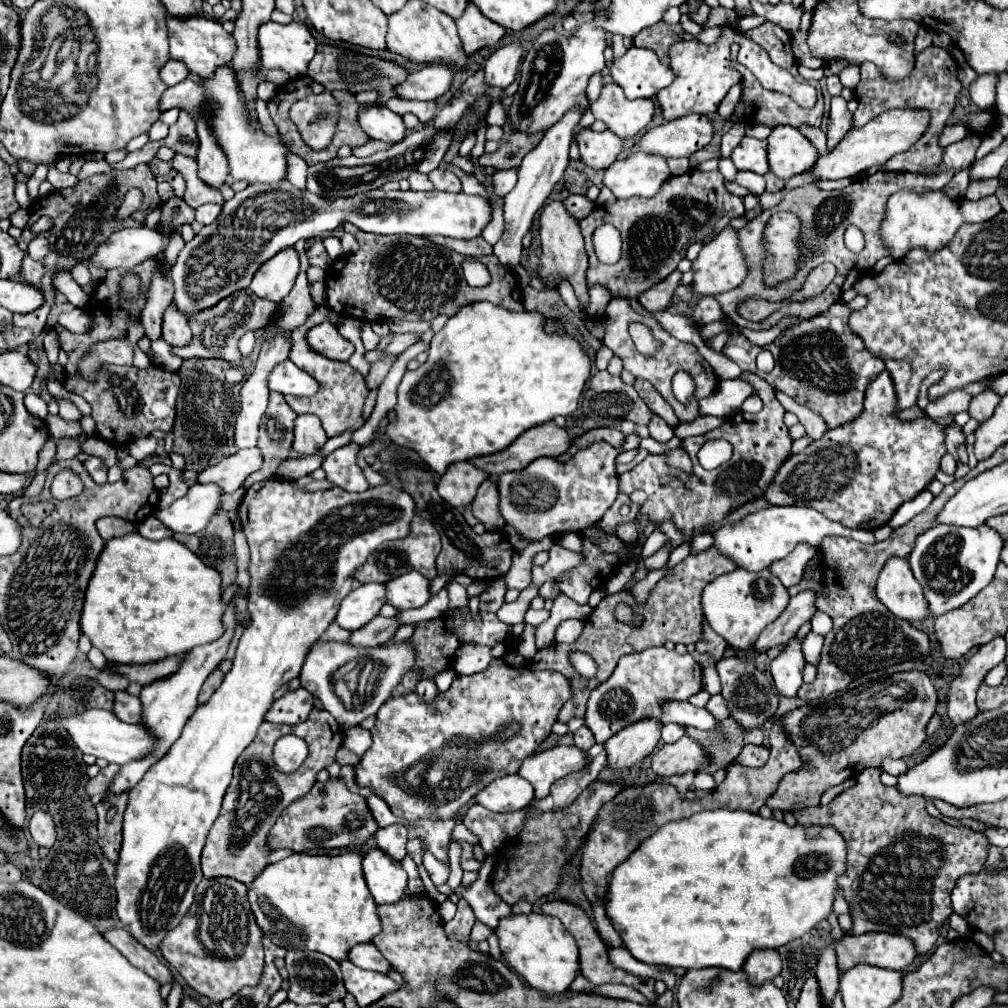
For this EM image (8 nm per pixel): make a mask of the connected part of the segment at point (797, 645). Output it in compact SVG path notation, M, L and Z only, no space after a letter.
M792 635L784 645L782 653L770 661L770 673L774 677L774 685L780 695L796 697L802 685L802 671L804 671L804 655L802 655L802 641Z

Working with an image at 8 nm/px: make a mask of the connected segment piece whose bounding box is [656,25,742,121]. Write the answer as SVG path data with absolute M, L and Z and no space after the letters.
M728 25L722 27L722 31L724 33L718 37L714 45L704 45L700 41L678 41L670 45L670 65L676 71L676 81L664 91L660 91L660 95L656 95L662 113L668 121L684 117L688 113L702 113L702 115L716 113L728 89L740 81L740 73L730 69L730 45L738 41L742 33L734 31Z

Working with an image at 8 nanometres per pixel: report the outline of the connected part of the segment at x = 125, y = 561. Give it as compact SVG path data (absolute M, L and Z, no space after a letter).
M128 533L106 541L106 547L96 563L90 579L84 611L80 619L82 633L90 637L104 657L112 663L156 663L170 655L182 655L198 645L216 641L224 633L222 617L226 603L222 601L220 573L204 565L188 547L174 537L162 541L144 539L138 533Z

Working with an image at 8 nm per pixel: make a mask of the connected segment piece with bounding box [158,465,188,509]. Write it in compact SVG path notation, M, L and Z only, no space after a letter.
M164 465L164 471L162 471L162 473L166 473L166 475L170 477L170 485L168 485L166 493L160 497L160 505L158 505L160 509L168 507L172 501L180 499L180 497L188 491L188 485L180 479L180 475L182 475L182 471L180 471L180 469L174 469L174 467Z

